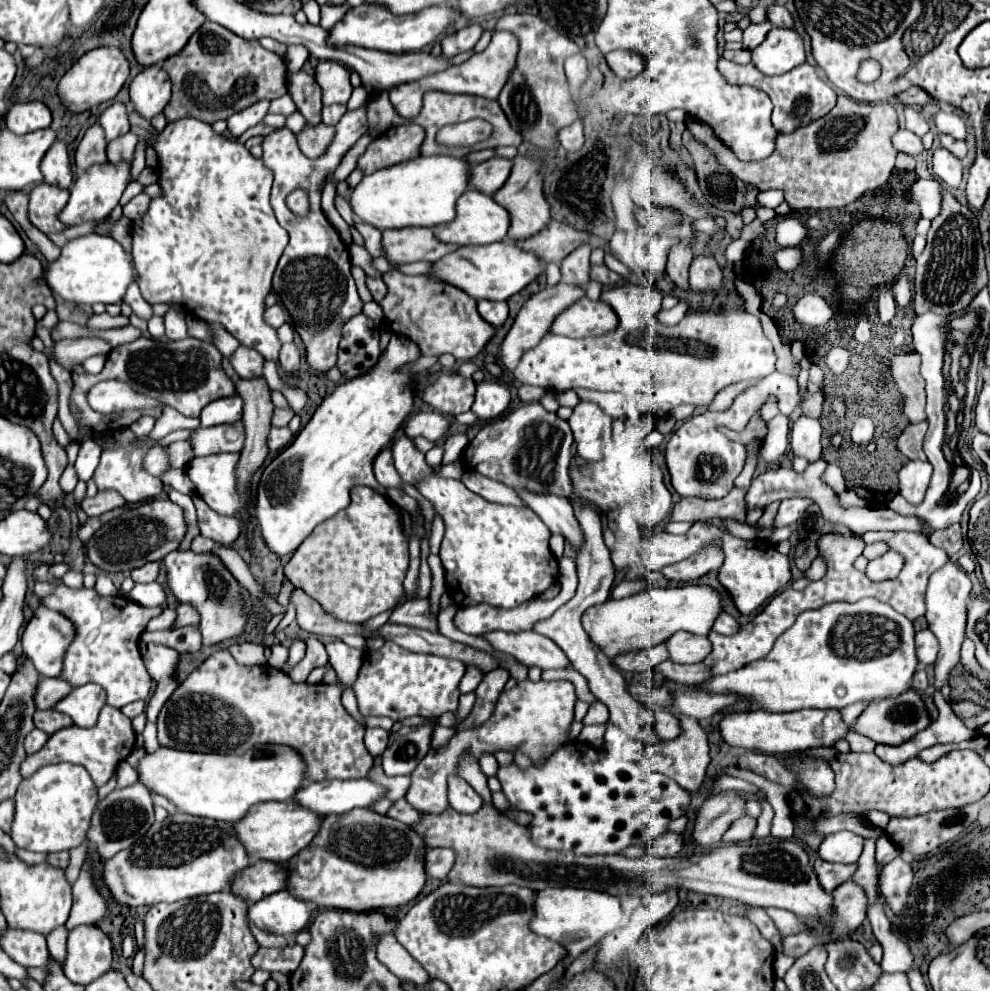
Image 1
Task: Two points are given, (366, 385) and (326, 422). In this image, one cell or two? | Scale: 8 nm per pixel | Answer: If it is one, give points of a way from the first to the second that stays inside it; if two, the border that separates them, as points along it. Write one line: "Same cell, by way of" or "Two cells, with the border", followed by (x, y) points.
Same cell, by way of (337, 428)

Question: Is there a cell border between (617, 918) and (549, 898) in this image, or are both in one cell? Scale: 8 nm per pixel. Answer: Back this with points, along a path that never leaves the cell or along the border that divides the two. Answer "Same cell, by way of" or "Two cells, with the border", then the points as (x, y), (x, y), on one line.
Same cell, by way of (580, 911)

